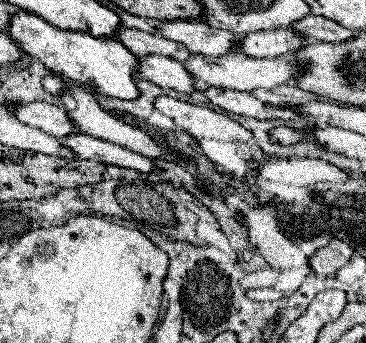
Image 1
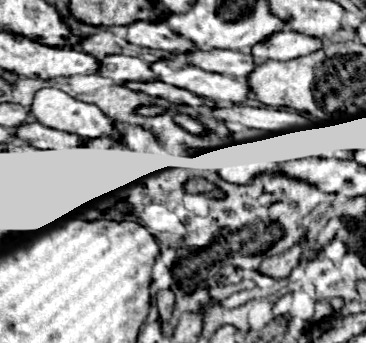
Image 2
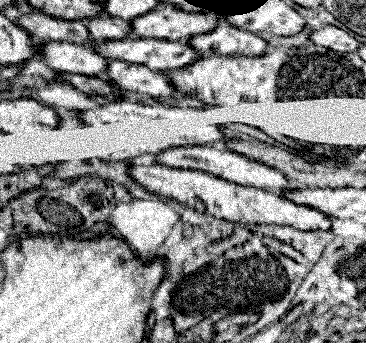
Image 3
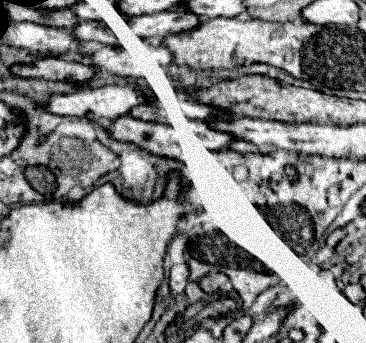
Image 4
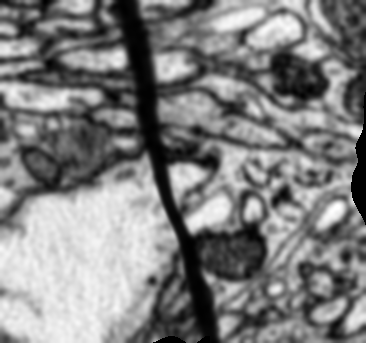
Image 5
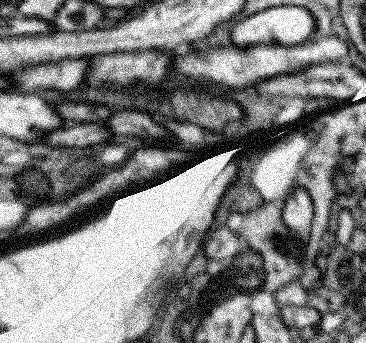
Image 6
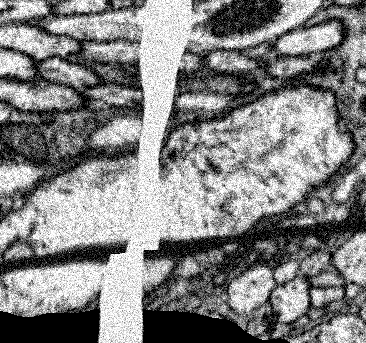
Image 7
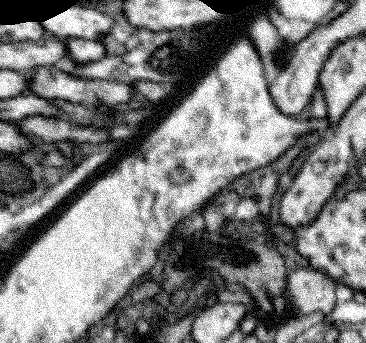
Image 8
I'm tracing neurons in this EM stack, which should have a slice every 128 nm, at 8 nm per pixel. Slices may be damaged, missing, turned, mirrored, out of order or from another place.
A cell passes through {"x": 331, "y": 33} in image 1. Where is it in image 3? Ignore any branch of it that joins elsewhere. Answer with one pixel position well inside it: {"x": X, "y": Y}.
{"x": 230, "y": 40}

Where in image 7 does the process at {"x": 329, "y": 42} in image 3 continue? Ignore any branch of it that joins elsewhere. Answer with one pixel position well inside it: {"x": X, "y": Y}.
{"x": 302, "y": 42}

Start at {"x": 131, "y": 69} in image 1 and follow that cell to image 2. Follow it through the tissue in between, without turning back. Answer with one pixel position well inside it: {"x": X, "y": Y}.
{"x": 17, "y": 54}

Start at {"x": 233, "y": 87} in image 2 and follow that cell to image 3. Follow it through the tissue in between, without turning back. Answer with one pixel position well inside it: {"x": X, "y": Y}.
{"x": 139, "y": 79}

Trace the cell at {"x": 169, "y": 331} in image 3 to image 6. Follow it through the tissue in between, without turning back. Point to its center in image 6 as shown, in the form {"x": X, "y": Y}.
{"x": 224, "y": 245}

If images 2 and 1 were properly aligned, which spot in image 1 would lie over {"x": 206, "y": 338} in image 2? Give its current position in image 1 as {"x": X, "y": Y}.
{"x": 224, "y": 335}

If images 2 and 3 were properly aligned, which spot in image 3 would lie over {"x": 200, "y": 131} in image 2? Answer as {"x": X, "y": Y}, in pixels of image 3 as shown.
{"x": 177, "y": 160}

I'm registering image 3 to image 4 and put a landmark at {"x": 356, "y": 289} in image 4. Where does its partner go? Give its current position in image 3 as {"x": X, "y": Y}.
{"x": 326, "y": 342}

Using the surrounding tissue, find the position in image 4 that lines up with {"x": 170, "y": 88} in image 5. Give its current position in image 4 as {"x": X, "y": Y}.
{"x": 227, "y": 60}

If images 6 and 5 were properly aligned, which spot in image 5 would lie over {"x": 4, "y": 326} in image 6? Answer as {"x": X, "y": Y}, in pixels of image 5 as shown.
{"x": 4, "y": 334}

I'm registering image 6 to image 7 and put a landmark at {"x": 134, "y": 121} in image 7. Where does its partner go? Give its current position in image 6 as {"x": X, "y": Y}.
{"x": 115, "y": 144}

